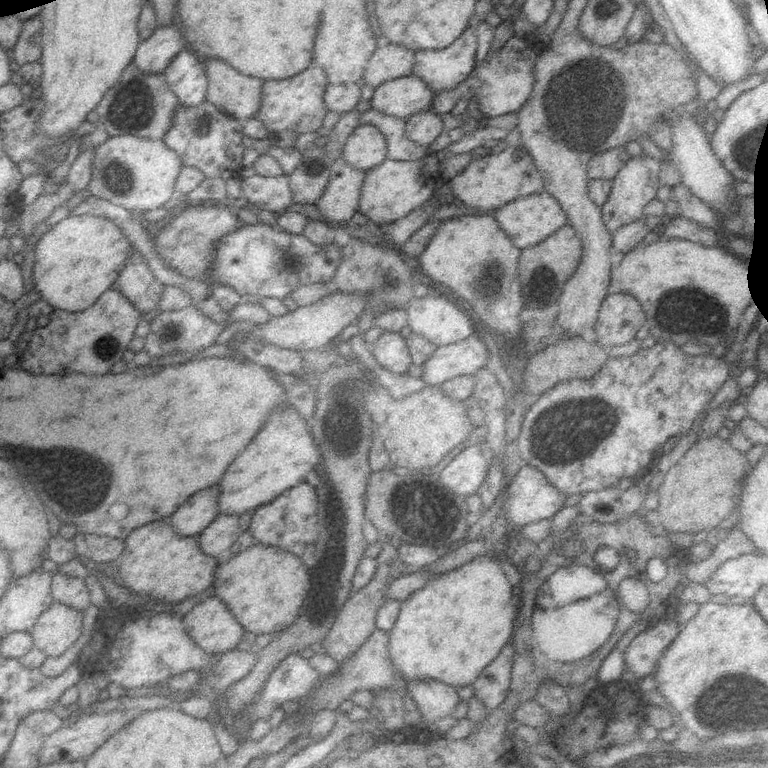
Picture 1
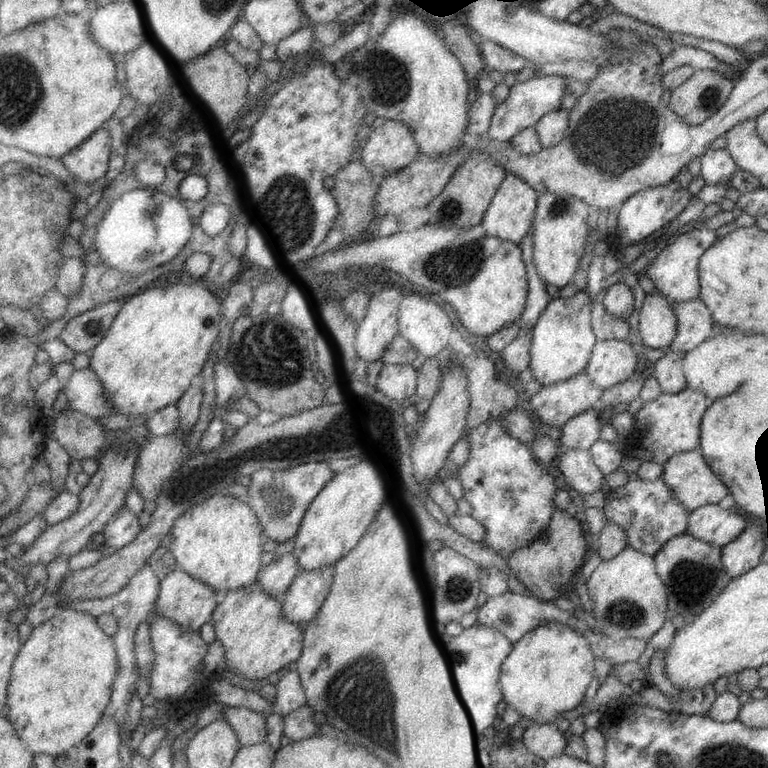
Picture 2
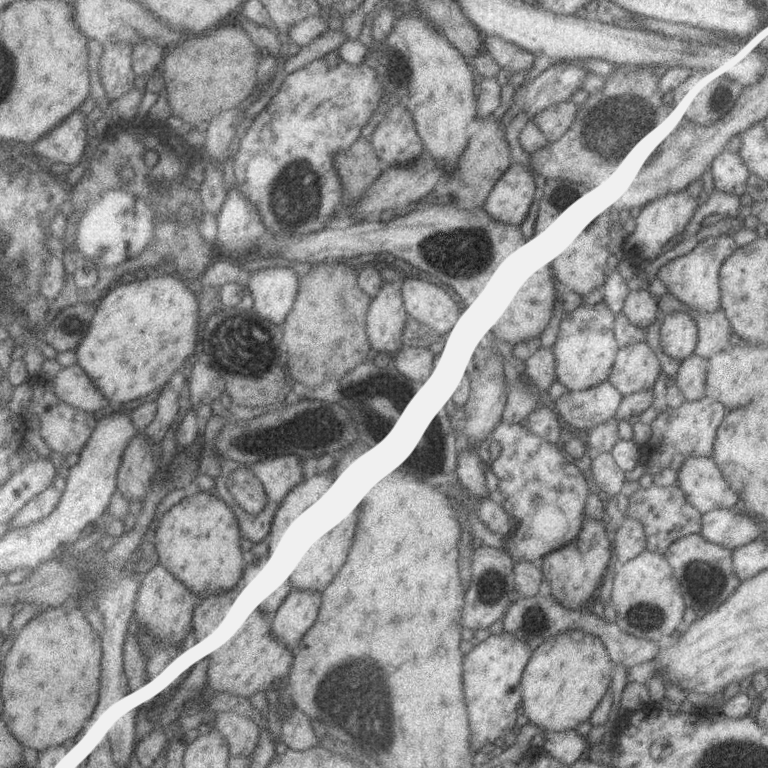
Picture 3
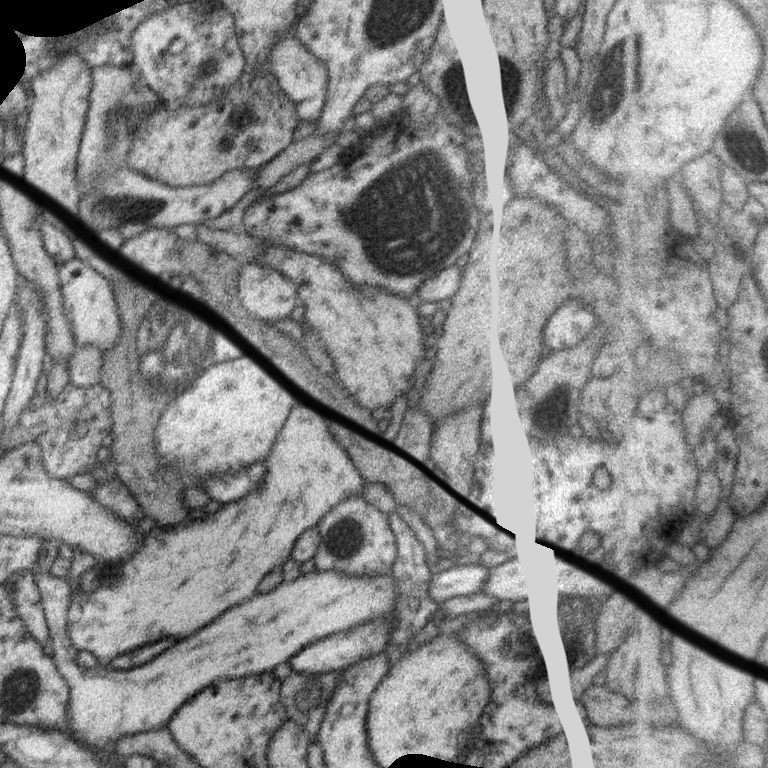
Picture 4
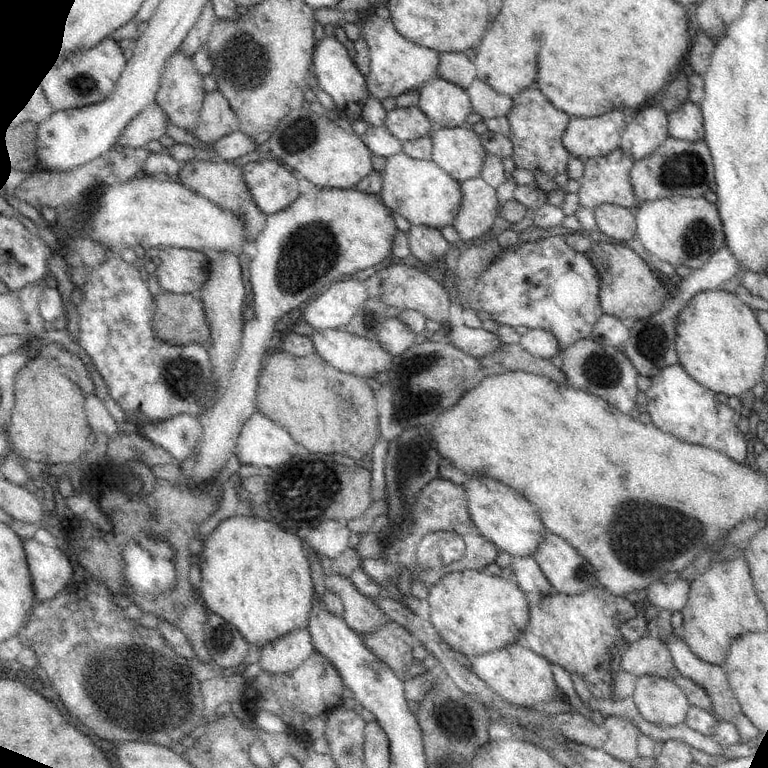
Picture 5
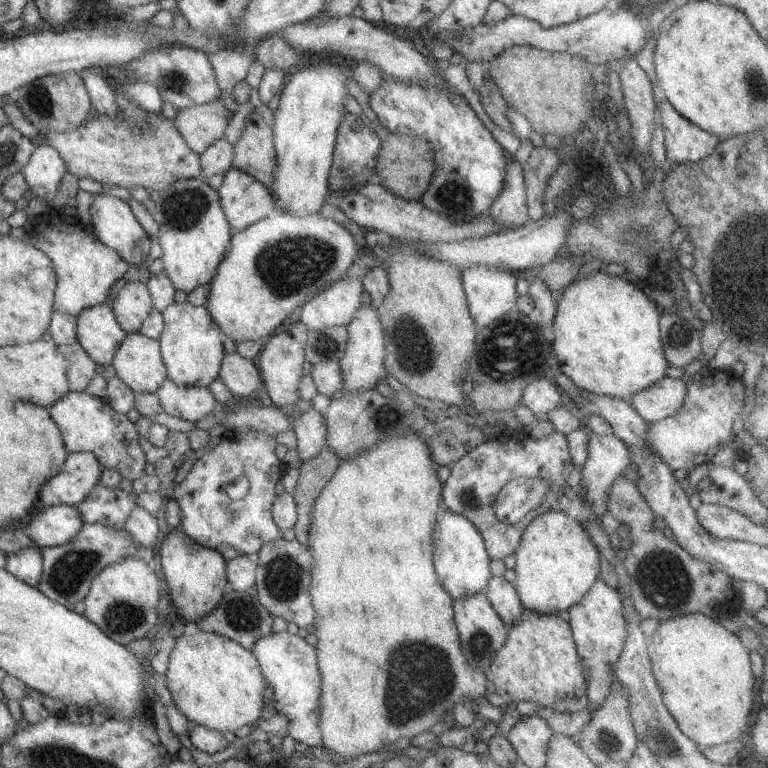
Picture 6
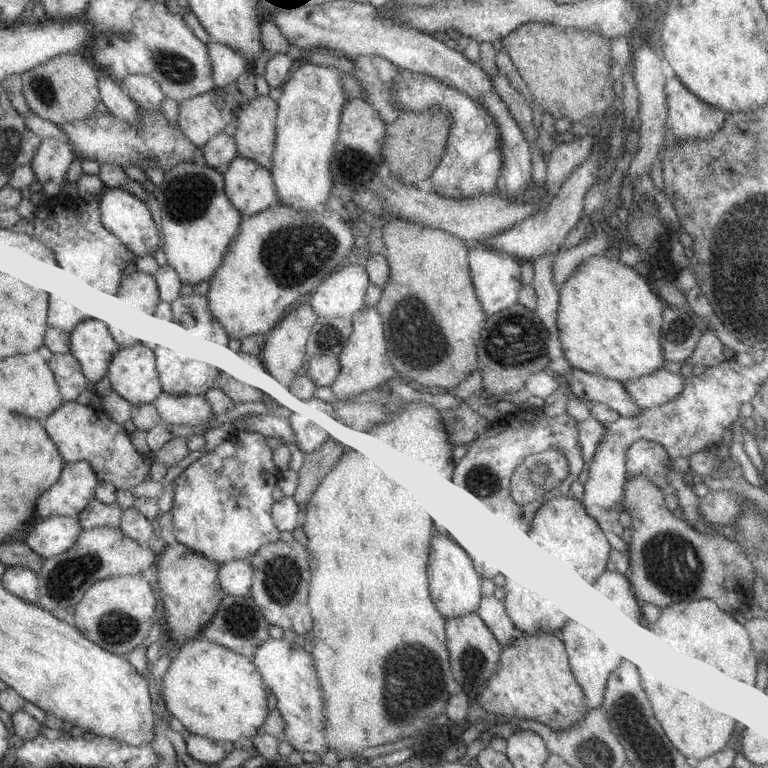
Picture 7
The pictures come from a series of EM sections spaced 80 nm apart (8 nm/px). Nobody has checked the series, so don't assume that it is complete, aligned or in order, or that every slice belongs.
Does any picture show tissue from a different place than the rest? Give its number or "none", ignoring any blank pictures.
4

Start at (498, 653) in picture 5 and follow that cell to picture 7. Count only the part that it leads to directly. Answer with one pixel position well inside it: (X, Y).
(592, 644)

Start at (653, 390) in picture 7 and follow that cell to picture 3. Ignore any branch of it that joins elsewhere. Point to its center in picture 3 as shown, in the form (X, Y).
(74, 386)

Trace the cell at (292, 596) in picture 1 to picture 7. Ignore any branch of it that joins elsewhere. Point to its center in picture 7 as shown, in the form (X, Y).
(564, 551)

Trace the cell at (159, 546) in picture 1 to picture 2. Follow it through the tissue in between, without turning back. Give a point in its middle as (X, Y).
(251, 626)

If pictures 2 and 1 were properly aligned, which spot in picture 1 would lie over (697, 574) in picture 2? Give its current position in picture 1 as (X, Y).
(140, 103)

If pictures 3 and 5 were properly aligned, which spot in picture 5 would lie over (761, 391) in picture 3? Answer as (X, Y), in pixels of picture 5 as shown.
(527, 46)

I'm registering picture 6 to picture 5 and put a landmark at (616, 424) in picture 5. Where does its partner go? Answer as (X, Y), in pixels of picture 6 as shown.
(328, 613)

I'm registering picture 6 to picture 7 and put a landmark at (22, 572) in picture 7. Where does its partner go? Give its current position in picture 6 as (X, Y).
(28, 562)

